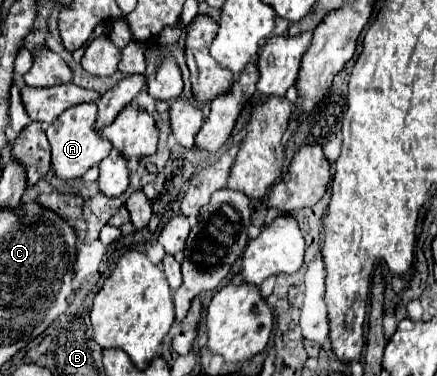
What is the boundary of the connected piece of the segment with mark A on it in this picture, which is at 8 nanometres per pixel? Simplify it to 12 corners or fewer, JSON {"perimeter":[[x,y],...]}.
{"perimeter":[[77,104],[51,126],[51,168],[83,176],[111,144],[93,130],[97,104]]}

